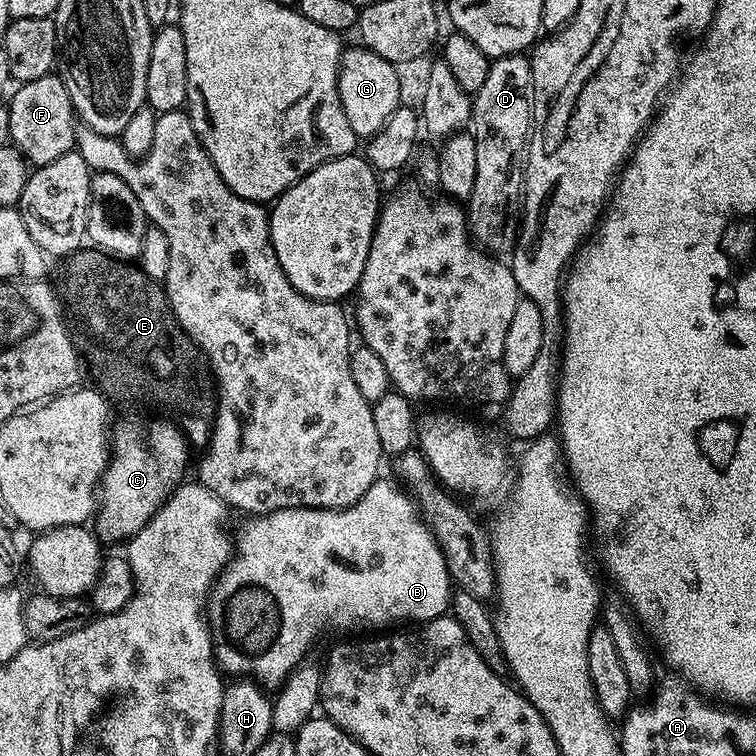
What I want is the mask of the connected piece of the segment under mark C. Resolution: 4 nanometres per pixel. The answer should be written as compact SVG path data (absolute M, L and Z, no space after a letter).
M124 420L118 424L110 436L110 459L104 469L104 476L100 479L98 511L94 516L94 531L105 545L116 544L119 540L131 540L142 530L142 526L150 522L150 518L154 518L154 514L185 479L184 467L188 464L188 452L190 453L181 429L179 432L172 424L163 424L160 420L150 421L148 428L144 428L140 420Z

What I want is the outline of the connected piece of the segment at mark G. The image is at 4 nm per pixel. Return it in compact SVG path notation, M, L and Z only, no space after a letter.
M363 46L345 47L340 53L340 73L338 74L338 94L342 110L346 110L346 122L358 138L371 138L388 125L388 119L401 107L400 76L397 65L386 58L378 58Z

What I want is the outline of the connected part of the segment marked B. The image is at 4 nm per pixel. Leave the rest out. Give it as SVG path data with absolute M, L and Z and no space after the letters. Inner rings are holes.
M377 478L370 486L370 490L366 490L364 497L357 504L352 504L348 508L287 508L277 512L267 512L265 516L252 516L249 519L249 524L240 532L240 540L238 536L238 547L235 549L234 558L229 560L228 565L220 573L216 586L212 589L212 595L206 609L210 627L216 635L214 640L216 663L220 665L225 673L237 672L235 674L237 677L251 678L264 686L269 686L268 684L280 686L295 668L305 662L306 657L313 651L314 646L306 646L306 642L288 642L288 624L286 624L286 640L282 640L282 656L264 656L264 654L272 652L272 646L268 646L268 632L260 632L266 616L314 616L314 638L310 638L312 626L298 622L298 626L294 630L296 632L294 640L309 640L311 644L315 645L328 627L345 628L348 632L354 631L355 628L384 630L389 626L399 625L396 624L399 620L412 620L408 622L437 620L449 611L453 599L454 585L452 577L448 574L448 567L444 561L440 545L437 544L436 537L432 535L427 524L425 524L424 517L420 515L413 497L403 487L397 486L395 483L392 485L390 481L384 479ZM252 640L258 640L258 642L264 640L264 646L262 648L252 646Z

